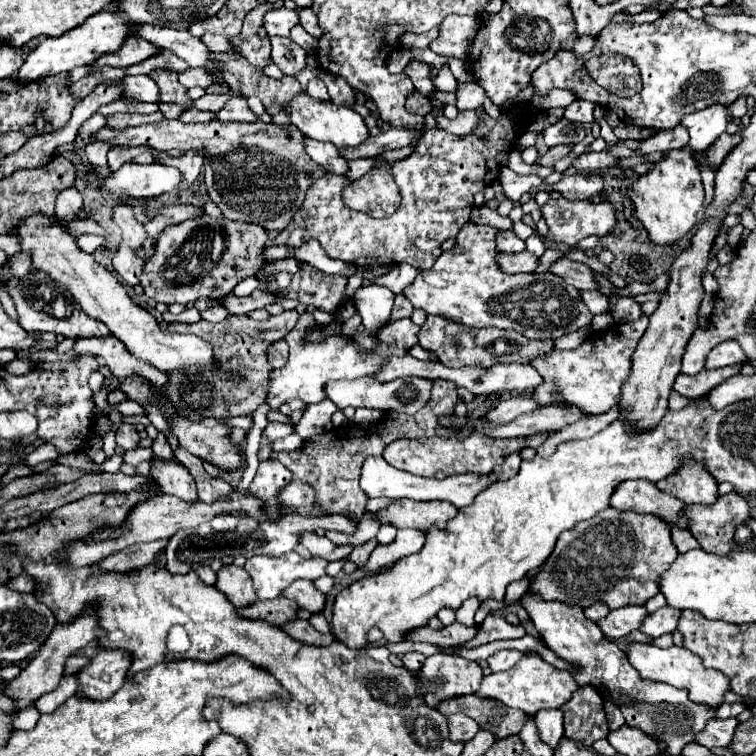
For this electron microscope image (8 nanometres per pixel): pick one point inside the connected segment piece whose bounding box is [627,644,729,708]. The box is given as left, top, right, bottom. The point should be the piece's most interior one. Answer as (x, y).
(679, 668)

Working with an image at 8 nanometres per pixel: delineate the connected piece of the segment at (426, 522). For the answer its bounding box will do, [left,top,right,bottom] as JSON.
[375,500,459,534]

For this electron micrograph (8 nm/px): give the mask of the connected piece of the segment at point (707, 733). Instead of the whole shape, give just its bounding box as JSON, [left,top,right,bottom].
[695,718,737,748]

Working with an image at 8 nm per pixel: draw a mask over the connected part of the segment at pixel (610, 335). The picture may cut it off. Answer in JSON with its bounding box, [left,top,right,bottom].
[529,316,647,416]

